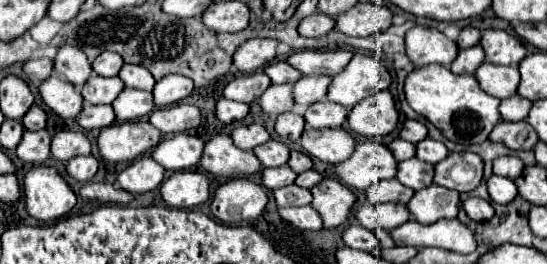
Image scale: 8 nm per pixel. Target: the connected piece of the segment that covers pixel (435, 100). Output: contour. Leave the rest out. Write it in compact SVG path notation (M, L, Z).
M426 65L414 69L404 83L408 105L434 127L438 127L450 141L460 145L478 145L488 139L496 123L502 121L498 105L500 101L480 89L474 75L452 75L444 65Z

